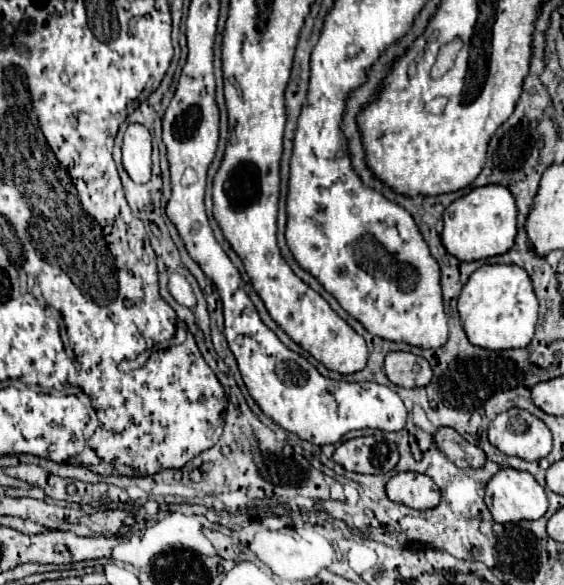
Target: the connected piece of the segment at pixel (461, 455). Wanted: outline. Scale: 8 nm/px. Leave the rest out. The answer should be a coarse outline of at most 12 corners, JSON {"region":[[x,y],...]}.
{"region":[[439,428],[437,448],[457,468],[481,468],[485,454],[453,428]]}

